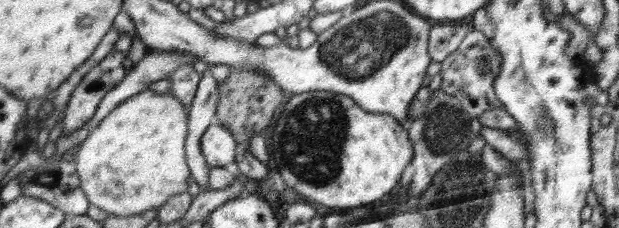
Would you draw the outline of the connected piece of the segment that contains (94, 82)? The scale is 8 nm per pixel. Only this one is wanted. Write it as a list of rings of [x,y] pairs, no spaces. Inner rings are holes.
[[[113,50],[81,79],[66,104],[62,136],[69,136],[92,119],[101,99],[124,79],[125,58],[125,52]]]

